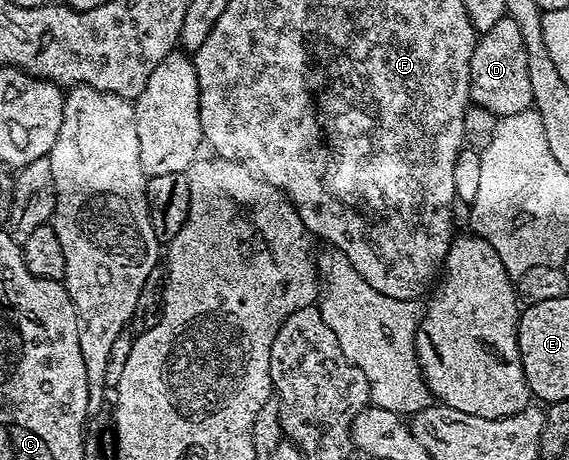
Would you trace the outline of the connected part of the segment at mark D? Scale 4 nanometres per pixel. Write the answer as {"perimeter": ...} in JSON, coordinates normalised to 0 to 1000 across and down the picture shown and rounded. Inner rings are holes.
{"perimeter":[[[891,35],[866,50],[866,59],[859,59],[859,67],[847,72],[835,91],[835,109],[828,122],[828,220],[852,241],[870,246],[875,257],[909,250],[935,235],[923,93],[916,85],[916,67],[909,67],[909,50],[902,50],[902,41]]]}

